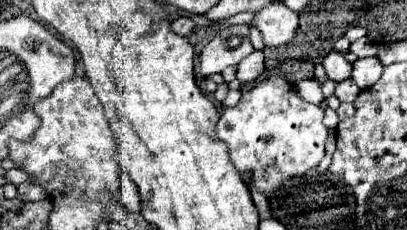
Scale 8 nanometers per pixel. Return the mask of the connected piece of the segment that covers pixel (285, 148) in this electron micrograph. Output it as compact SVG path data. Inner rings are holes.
M283 71L267 75L245 91L235 107L223 107L215 127L217 139L229 147L231 163L241 175L249 173L251 185L267 197L289 179L315 169L325 157L325 111L321 105L305 103L293 87Z

